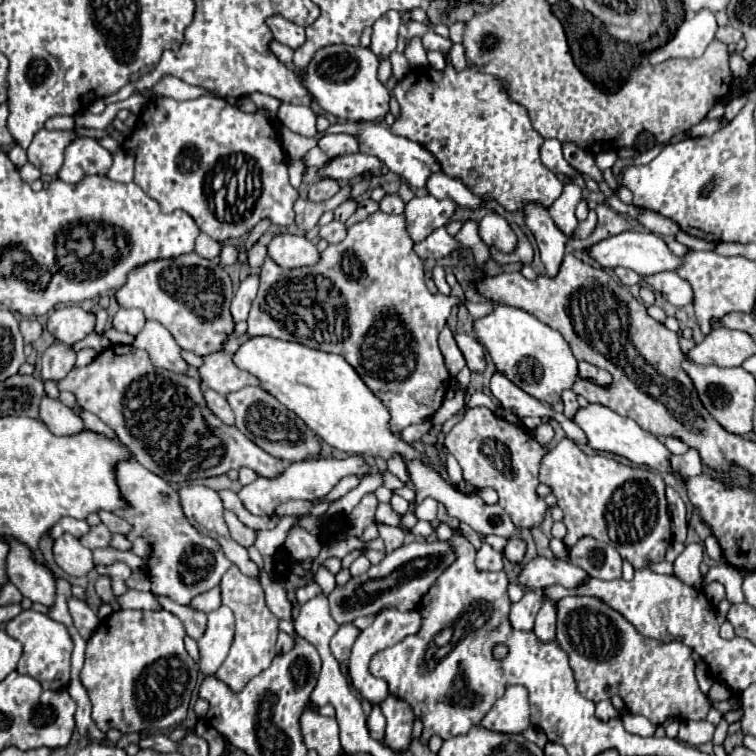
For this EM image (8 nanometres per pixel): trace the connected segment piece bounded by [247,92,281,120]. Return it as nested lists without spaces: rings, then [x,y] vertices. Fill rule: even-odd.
[[[255,92],[255,94],[247,96],[247,98],[251,98],[251,100],[257,104],[259,110],[265,110],[265,112],[271,116],[271,120],[277,118],[277,110],[279,110],[279,106],[281,106],[281,100],[275,100],[273,96],[263,96],[263,94],[259,94],[259,92]]]

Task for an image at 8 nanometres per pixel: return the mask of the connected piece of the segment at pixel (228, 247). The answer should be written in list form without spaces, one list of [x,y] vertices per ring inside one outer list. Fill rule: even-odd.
[[[225,244],[223,250],[221,250],[221,254],[219,254],[219,258],[221,258],[221,264],[223,264],[223,266],[235,264],[235,262],[237,262],[237,250],[235,250],[235,244]]]

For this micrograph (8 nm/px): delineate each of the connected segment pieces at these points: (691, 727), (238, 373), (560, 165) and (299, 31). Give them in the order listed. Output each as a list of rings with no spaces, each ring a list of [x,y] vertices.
[[[701,720],[701,722],[681,722],[679,740],[687,742],[691,746],[699,746],[699,744],[711,742],[713,740],[713,732],[715,732],[715,726],[711,722],[707,722],[707,720]]]
[[[221,350],[221,352],[209,354],[203,358],[203,362],[205,364],[199,368],[201,378],[203,378],[203,382],[201,382],[203,390],[211,388],[211,390],[227,396],[245,386],[261,386],[255,376],[251,376],[245,370],[239,370],[233,364],[233,354],[229,354],[229,352]]]
[[[545,140],[545,144],[541,146],[541,162],[553,170],[553,172],[561,172],[565,176],[575,176],[577,172],[565,162],[563,154],[561,154],[561,142],[559,140]]]
[[[271,16],[267,20],[267,24],[269,24],[277,42],[281,42],[293,50],[297,50],[305,44],[305,28],[303,26],[297,26],[293,22],[285,20],[283,16]]]

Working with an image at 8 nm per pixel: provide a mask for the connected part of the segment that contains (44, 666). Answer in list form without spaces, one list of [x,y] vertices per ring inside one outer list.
[[[23,610],[7,624],[7,634],[23,644],[23,656],[17,664],[19,674],[27,674],[41,682],[45,690],[65,690],[69,684],[69,668],[71,668],[71,650],[73,642],[67,628],[47,614],[35,610]]]

